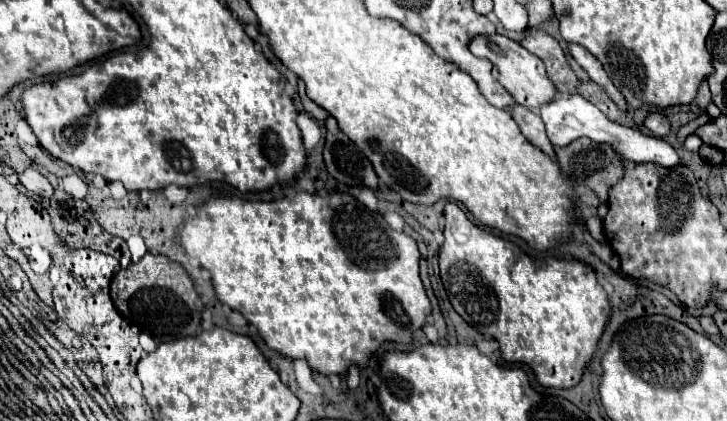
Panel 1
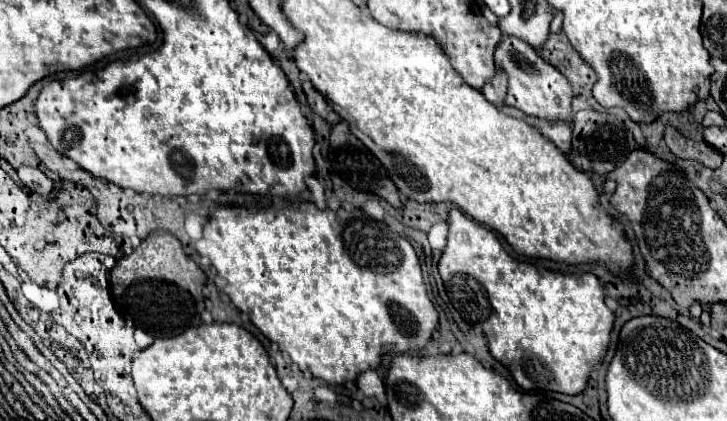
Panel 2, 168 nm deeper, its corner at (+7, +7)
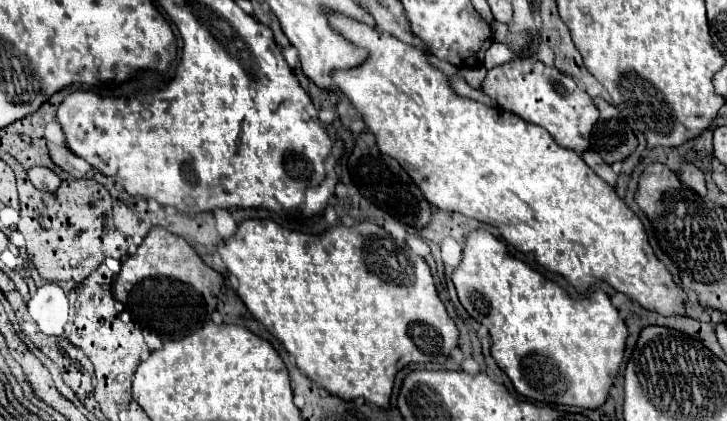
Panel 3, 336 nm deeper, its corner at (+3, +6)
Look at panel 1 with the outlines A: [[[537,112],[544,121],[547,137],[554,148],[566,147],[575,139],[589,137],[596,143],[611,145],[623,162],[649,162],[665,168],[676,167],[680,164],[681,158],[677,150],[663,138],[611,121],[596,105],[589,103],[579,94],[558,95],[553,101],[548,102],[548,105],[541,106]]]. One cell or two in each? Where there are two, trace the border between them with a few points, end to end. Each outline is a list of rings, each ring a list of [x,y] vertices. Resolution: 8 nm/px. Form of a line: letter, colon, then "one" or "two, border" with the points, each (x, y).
A: one

